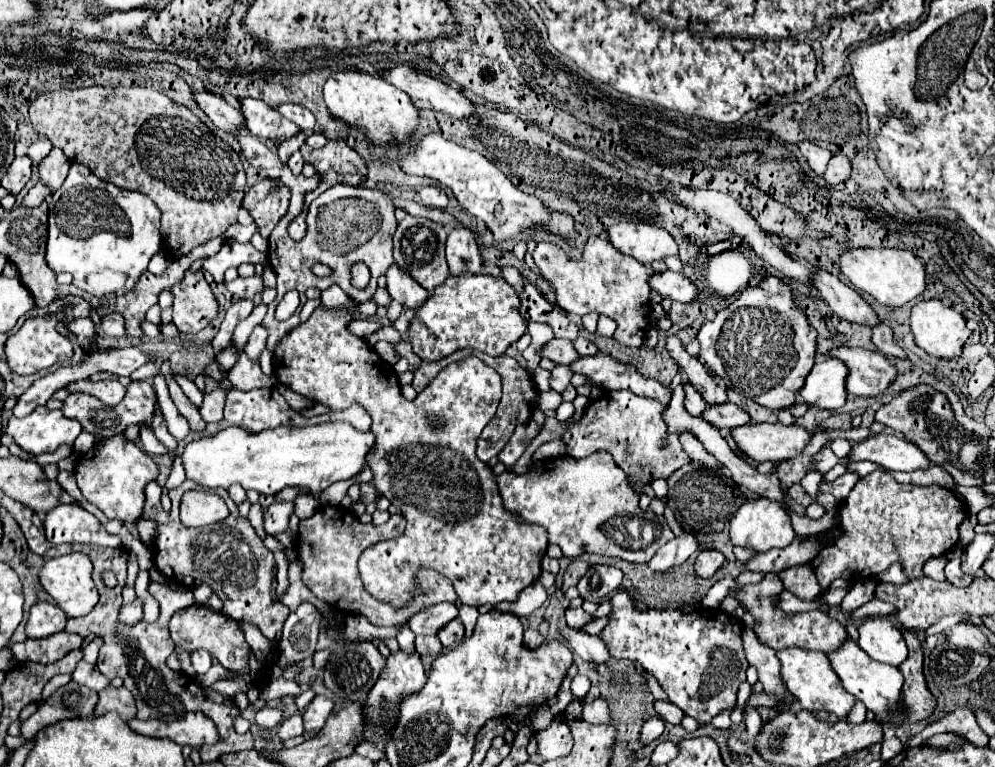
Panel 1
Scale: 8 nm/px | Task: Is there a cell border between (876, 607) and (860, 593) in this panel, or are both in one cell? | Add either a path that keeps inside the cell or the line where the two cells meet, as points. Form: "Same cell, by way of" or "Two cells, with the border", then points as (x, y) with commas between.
Two cells, with the border (849, 613), (850, 611), (854, 611), (855, 608), (859, 609), (861, 606), (863, 606), (863, 604), (870, 602), (874, 597)

